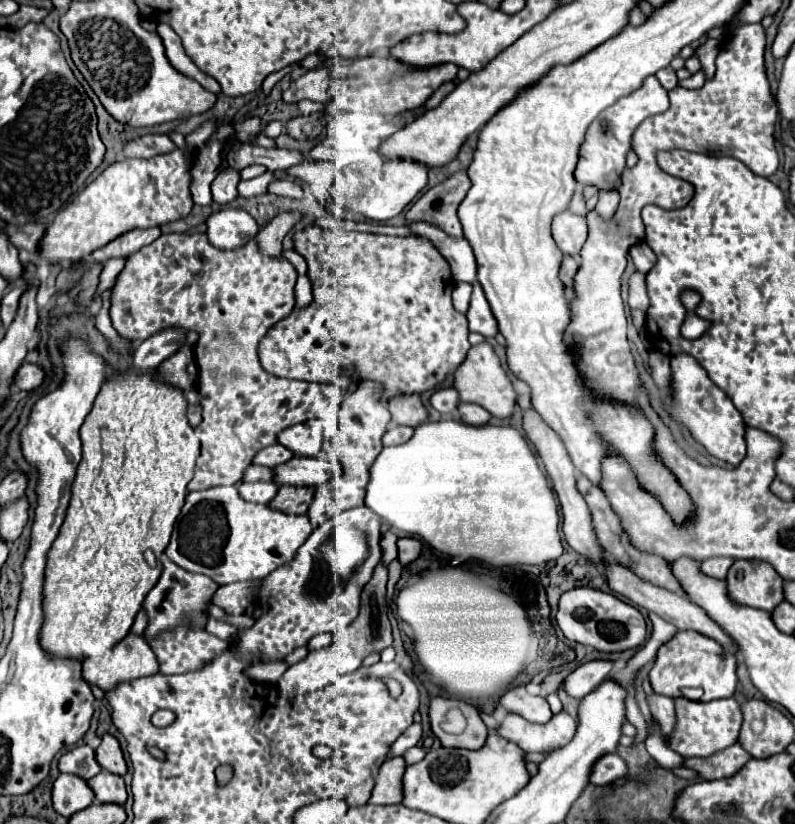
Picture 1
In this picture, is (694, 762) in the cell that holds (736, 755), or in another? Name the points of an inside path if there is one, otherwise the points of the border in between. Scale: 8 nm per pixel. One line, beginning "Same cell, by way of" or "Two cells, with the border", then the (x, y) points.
Same cell, by way of (717, 759)

